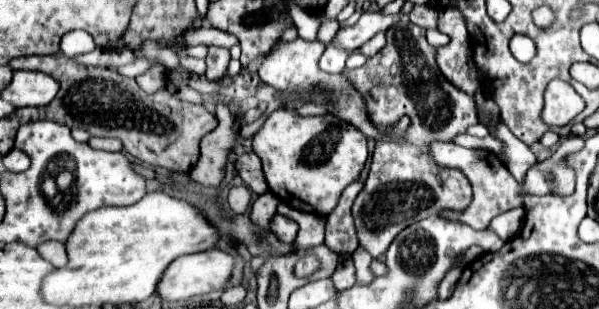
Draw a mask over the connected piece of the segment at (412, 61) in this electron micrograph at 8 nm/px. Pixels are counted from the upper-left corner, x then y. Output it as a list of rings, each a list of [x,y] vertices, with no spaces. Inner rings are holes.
[[[399,22],[397,26],[387,30],[387,46],[381,52],[369,58],[365,66],[345,72],[349,84],[353,84],[353,88],[357,88],[361,96],[365,96],[365,108],[369,108],[369,118],[377,128],[381,128],[381,140],[375,146],[369,176],[365,180],[361,194],[353,204],[353,218],[359,234],[359,246],[365,248],[373,258],[379,258],[383,252],[387,252],[393,238],[403,228],[407,228],[407,224],[413,224],[429,216],[437,216],[443,210],[463,212],[471,204],[471,184],[465,178],[465,174],[457,168],[441,168],[439,164],[433,164],[433,160],[429,160],[427,154],[429,144],[439,140],[453,142],[457,134],[465,134],[469,126],[477,124],[477,110],[473,96],[461,92],[459,88],[449,84],[449,80],[445,80],[445,76],[437,68],[435,52],[437,52],[435,46],[427,42],[425,30],[421,26],[411,22]],[[403,116],[411,118],[405,138],[403,140],[391,138],[393,124],[397,124],[397,120],[401,120]]]

